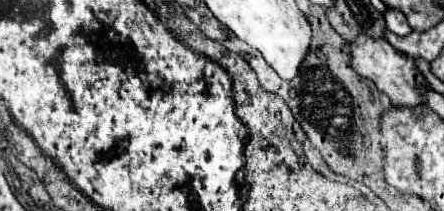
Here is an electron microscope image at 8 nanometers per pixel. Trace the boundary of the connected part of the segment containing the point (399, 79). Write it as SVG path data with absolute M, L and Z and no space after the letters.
M357 35L355 39L347 39L347 49L351 55L351 67L365 79L371 79L379 91L383 91L393 105L409 105L415 107L419 103L423 103L417 85L423 83L427 85L427 81L423 79L421 73L415 71L415 63L411 57L407 57L405 53L393 49L385 39L373 39L369 35Z

